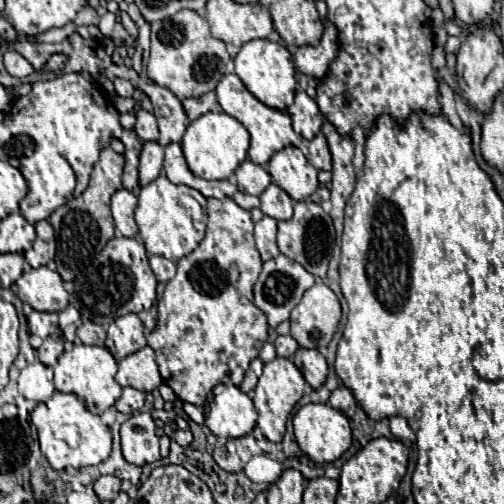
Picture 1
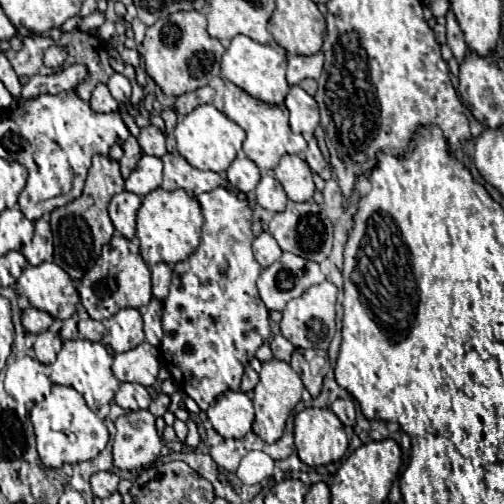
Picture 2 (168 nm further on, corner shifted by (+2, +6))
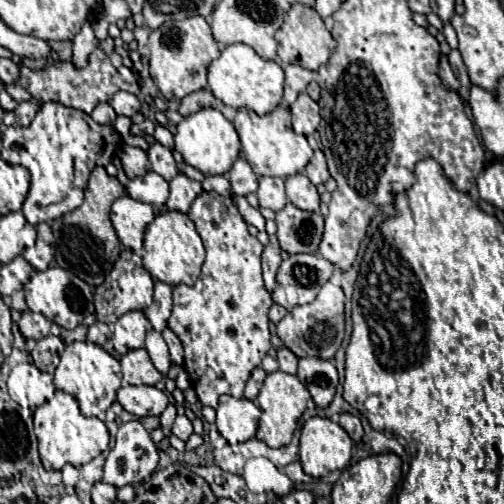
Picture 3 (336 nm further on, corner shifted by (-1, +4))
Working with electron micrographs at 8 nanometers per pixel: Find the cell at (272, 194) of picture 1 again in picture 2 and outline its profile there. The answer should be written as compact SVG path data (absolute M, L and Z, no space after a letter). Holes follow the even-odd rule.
M271 175L261 177L255 193L257 193L257 203L267 211L281 211L287 205L287 195L281 183Z

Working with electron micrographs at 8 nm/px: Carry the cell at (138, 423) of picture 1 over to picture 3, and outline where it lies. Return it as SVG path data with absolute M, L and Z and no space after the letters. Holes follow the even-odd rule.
M140 421L124 423L116 433L116 445L104 463L104 481L116 487L138 485L156 471L158 447Z

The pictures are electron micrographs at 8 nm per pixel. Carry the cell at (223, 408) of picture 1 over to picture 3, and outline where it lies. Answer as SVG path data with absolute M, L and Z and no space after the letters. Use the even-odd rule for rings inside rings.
M230 395L220 397L216 409L216 427L228 443L244 443L256 435L260 409L250 399L236 399Z

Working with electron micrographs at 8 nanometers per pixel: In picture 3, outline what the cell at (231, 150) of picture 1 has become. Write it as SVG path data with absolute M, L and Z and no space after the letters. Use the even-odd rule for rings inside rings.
M200 109L198 113L192 113L188 117L184 117L178 123L178 131L174 135L174 147L176 151L184 157L184 161L192 167L196 167L198 171L204 173L204 177L210 175L224 175L226 171L230 171L230 167L234 165L234 161L240 155L240 137L234 129L234 125L216 109Z

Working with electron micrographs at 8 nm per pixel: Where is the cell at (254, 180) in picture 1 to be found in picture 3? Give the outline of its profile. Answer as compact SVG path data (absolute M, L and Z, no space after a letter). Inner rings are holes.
M238 159L230 169L230 183L236 195L248 195L258 189L258 175L252 171L248 161Z

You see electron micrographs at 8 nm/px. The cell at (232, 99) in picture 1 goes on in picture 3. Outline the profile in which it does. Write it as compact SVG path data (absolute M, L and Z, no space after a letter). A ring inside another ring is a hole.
M240 107L234 117L234 127L242 141L242 155L252 165L256 175L268 175L268 177L290 177L294 173L304 171L308 163L308 155L302 149L302 145L296 141L296 133L290 125L290 111L278 107L268 115L256 115L250 109Z

